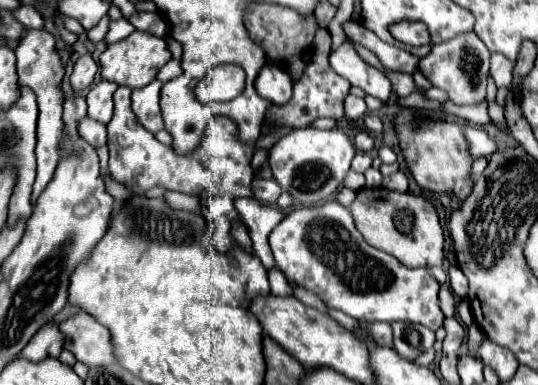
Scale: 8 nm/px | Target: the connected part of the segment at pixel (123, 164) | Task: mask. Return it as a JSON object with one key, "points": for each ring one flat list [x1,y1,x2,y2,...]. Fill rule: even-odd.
{"points":[[119,87,113,95,115,113,107,123,107,147,109,147,109,173,115,181,133,189,137,195,143,195,147,189,155,185,163,185,169,191,181,191,187,195,195,195,201,199,203,215,207,217,213,229,213,245,217,251,225,253,233,247,233,239,229,235,231,221,239,219,233,199,251,197,251,157,253,145,243,145,237,139,237,127,225,117,217,117,209,123,205,139,199,149,191,155,177,155,171,147,159,143,153,133,143,129,131,109,131,89]]}

